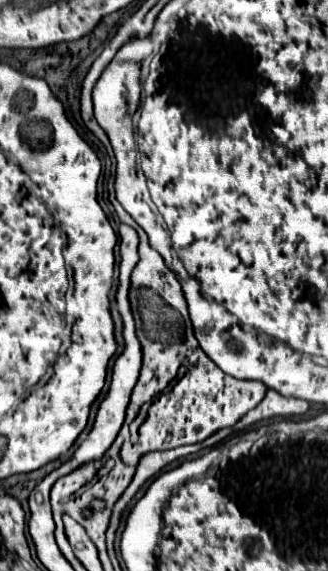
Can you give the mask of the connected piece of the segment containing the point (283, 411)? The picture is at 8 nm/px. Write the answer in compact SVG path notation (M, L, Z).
M269 389L265 399L239 421L239 431L263 421L263 419L269 420L273 417L294 418L297 415L303 415L307 409L309 409L307 401L293 399L293 397L283 397L281 393Z

